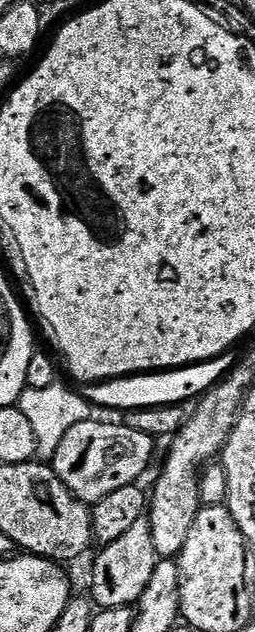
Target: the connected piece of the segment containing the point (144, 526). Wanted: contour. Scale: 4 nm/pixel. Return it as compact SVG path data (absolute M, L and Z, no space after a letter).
M146 517L136 519L129 531L120 535L116 543L101 546L98 558L94 561L94 574L90 577L89 596L99 610L124 609L137 606L144 595L144 587L148 587L148 579L152 579L152 571L158 566L159 555L152 543L152 527Z

